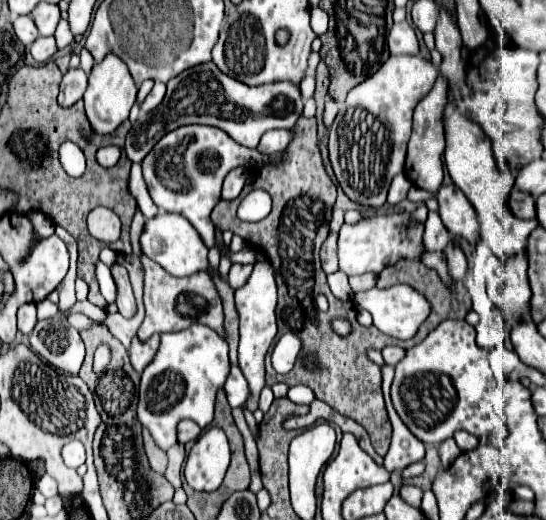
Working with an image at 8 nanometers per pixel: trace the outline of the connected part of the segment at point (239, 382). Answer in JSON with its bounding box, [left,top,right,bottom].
[225,367,249,407]

